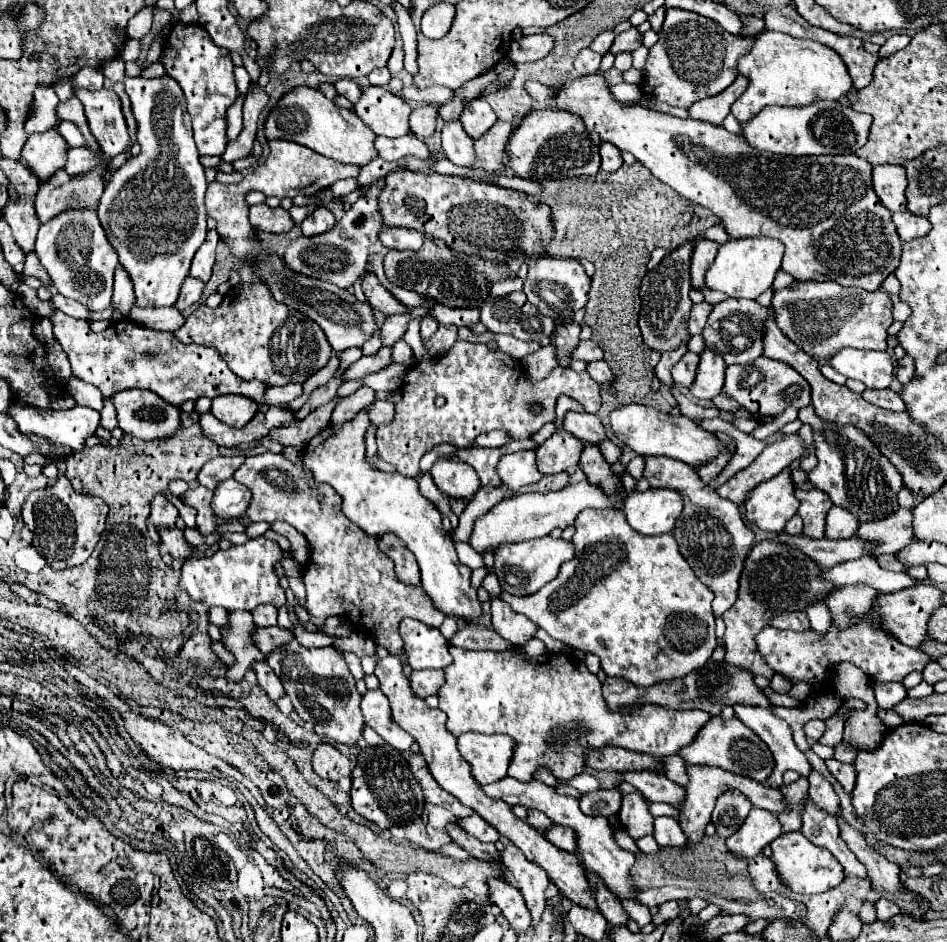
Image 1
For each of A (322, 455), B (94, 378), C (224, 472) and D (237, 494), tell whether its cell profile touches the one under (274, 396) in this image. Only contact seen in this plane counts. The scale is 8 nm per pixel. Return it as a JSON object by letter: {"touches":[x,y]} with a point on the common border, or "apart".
{"A":"apart","B":{"touches":[263,396]},"C":"apart","D":"apart"}

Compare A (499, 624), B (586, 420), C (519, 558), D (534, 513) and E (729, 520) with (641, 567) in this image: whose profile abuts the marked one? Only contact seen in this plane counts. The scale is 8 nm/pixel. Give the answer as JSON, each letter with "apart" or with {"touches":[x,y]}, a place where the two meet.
{"A":{"touches":[518,612]},"B":"apart","C":{"touches":[545,585]},"D":{"touches":[595,508]},"E":{"touches":[689,565]}}

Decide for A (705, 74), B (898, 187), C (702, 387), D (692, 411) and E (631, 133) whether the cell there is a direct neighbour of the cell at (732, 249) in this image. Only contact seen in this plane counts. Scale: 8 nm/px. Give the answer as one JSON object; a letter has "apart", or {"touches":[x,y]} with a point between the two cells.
{"A":"apart","B":"apart","C":"apart","D":"apart","E":{"touches":[766,237]}}

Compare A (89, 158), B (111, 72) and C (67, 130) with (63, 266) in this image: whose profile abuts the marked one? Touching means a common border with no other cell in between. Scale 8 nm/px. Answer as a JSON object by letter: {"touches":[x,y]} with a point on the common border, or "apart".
{"A":"apart","B":{"touches":[107,237]},"C":"apart"}

